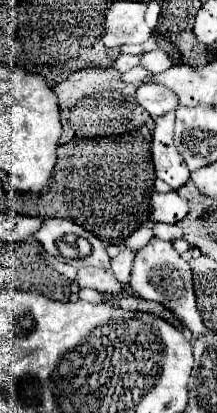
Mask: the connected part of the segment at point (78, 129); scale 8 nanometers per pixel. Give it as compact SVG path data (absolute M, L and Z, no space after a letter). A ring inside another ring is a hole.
M83 68L73 72L53 90L59 96L61 108L61 144L79 140L79 136L125 136L125 132L133 132L133 128L139 128L139 124L155 124L135 100L137 84L133 86L123 82L115 68ZM91 128L93 134L89 134Z

